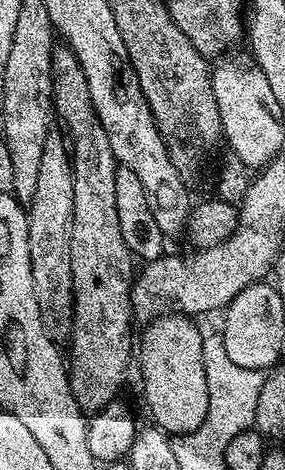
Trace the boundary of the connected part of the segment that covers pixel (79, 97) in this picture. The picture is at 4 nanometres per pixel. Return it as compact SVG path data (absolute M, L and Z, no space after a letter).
M59 44L52 54L52 92L56 117L60 118L62 129L70 145L70 157L73 162L73 185L75 202L73 203L73 233L71 242L71 274L73 275L73 361L67 364L69 385L73 396L79 402L81 411L92 414L114 403L125 384L125 375L129 372L129 363L135 360L135 336L133 340L133 303L129 295L133 293L135 257L120 234L119 215L116 213L115 178L118 167L114 151L108 141L107 132L94 112L87 87L86 75L79 65L79 60L68 45Z

